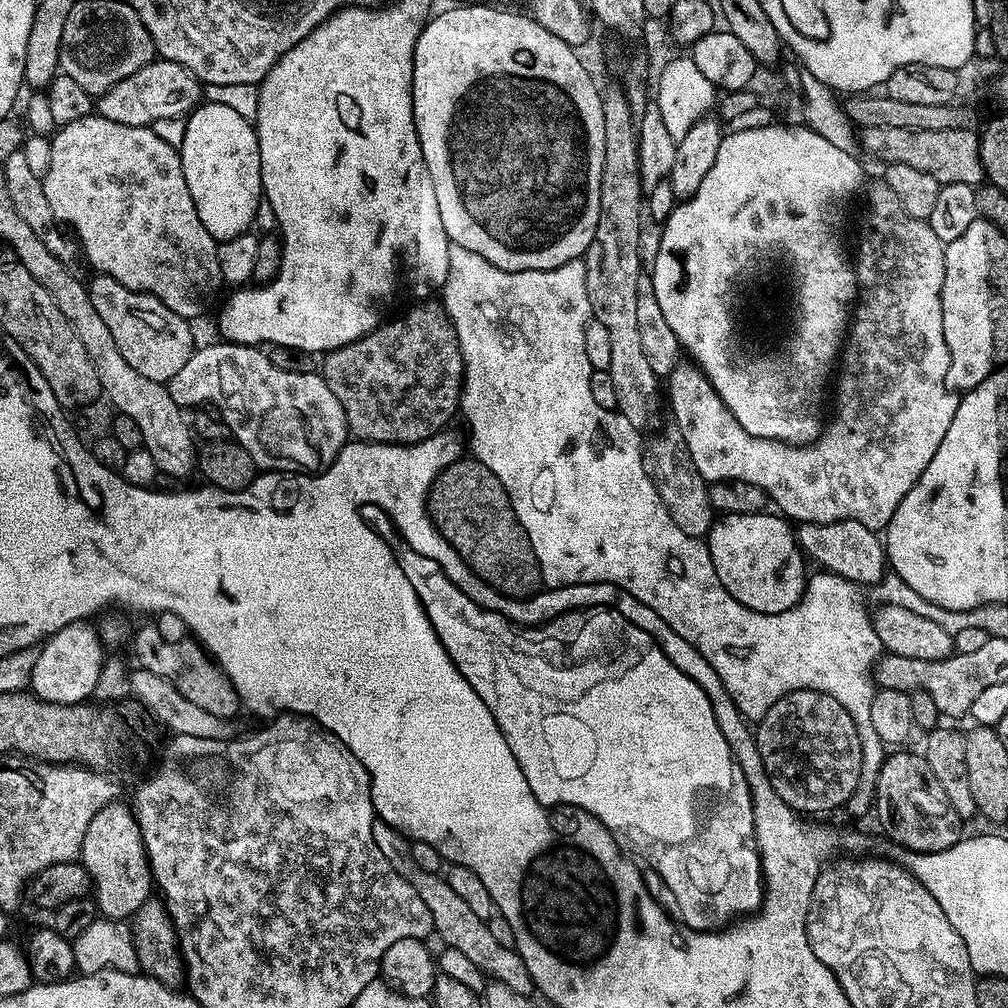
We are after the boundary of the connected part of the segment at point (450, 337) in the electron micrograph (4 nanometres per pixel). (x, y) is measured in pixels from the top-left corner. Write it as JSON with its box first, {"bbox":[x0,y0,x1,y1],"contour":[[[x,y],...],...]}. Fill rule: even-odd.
{"bbox":[322,303,464,444],"contour":[[[417,303],[407,309],[409,312],[401,320],[389,319],[370,334],[323,357],[322,375],[334,398],[338,398],[344,407],[348,427],[355,439],[370,444],[418,444],[437,432],[445,431],[451,425],[448,423],[452,415],[457,415],[464,383],[463,354],[443,303],[432,303]]]}

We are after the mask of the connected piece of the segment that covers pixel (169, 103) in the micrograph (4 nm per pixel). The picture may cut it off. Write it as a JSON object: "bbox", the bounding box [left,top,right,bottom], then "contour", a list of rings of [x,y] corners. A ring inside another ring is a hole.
{"bbox":[94,58,203,128],"contour":[[[156,58],[151,64],[142,66],[138,74],[130,74],[130,78],[107,89],[106,94],[95,101],[94,108],[99,115],[110,118],[110,122],[147,128],[159,125],[159,120],[172,120],[175,116],[187,117],[199,107],[203,96],[202,82],[186,66],[173,60]]]}

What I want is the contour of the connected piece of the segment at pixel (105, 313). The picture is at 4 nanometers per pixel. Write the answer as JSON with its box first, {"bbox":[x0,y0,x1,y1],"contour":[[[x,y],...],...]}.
{"bbox":[87,274,195,384],"contour":[[[96,274],[93,277],[87,285],[90,302],[94,302],[94,310],[98,310],[102,322],[106,322],[106,330],[114,334],[122,358],[126,358],[142,378],[150,378],[159,384],[172,380],[195,352],[193,325],[148,292],[130,290],[109,276]]]}

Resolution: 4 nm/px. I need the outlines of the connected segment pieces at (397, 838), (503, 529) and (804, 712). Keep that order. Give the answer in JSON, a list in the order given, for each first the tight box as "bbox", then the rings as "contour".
[{"bbox":[375,822,533,996],"contour":[[[380,822],[376,828],[375,839],[378,841],[378,850],[382,850],[382,854],[391,862],[392,869],[402,878],[406,878],[406,882],[410,882],[410,886],[418,890],[422,902],[426,902],[435,935],[440,935],[447,947],[462,950],[462,954],[466,954],[466,958],[470,958],[474,966],[478,966],[491,979],[501,980],[519,996],[528,996],[533,991],[532,978],[515,947],[507,943],[504,945],[499,940],[501,937],[495,931],[492,933],[488,929],[489,925],[482,918],[478,918],[478,914],[474,914],[474,910],[470,910],[470,906],[466,906],[466,902],[462,902],[462,898],[458,898],[454,890],[450,890],[447,879],[441,873],[430,873],[418,866],[412,857],[410,841],[403,832],[393,828],[391,824]]]},{"bbox":[430,460,541,598],"contour":[[[460,460],[449,464],[432,486],[430,515],[450,547],[494,591],[523,598],[541,591],[537,583],[540,565],[532,550],[529,529],[523,528],[520,518],[510,512],[497,479],[488,470]]]},{"bbox":[754,689,862,813],"contour":[[[800,689],[782,697],[758,721],[754,728],[758,754],[762,758],[765,774],[769,776],[770,786],[797,813],[828,812],[831,808],[847,805],[859,785],[860,767],[862,766],[862,746],[858,730],[846,712],[830,696],[810,689]]]}]

